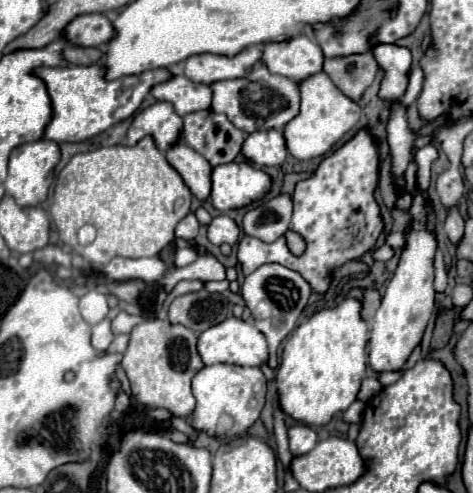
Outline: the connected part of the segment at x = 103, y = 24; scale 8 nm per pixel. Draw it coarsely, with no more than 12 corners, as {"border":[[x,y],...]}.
{"border":[[101,13],[75,17],[65,37],[71,45],[101,47],[115,37]]}

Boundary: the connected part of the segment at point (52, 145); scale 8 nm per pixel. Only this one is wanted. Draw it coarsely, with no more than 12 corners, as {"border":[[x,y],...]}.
{"border":[[49,139],[9,157],[5,193],[21,207],[47,199],[61,159]]}

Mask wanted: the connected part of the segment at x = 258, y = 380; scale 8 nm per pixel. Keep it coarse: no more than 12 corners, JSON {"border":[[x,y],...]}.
{"border":[[207,365],[193,377],[187,421],[233,437],[261,415],[259,367]]}

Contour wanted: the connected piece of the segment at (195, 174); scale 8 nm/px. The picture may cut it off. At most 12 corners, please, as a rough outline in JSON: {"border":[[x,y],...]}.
{"border":[[183,141],[167,161],[199,201],[211,193],[211,165]]}

